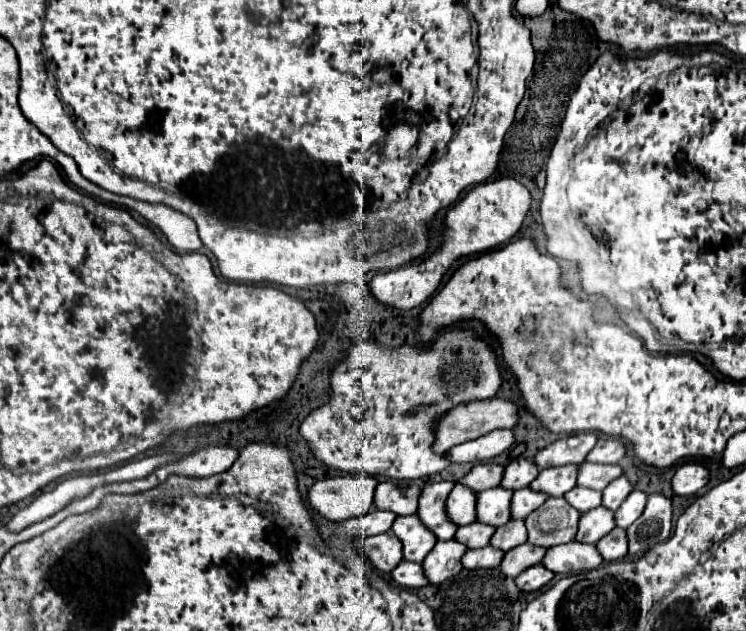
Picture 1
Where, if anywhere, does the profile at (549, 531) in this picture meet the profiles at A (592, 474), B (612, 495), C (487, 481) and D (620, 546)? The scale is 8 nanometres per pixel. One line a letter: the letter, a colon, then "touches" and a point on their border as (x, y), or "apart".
A: apart
B: apart
C: apart
D: apart

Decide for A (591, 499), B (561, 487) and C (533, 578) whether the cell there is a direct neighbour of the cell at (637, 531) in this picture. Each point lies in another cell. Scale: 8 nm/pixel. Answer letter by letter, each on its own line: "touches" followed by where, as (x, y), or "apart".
A: apart
B: apart
C: apart

